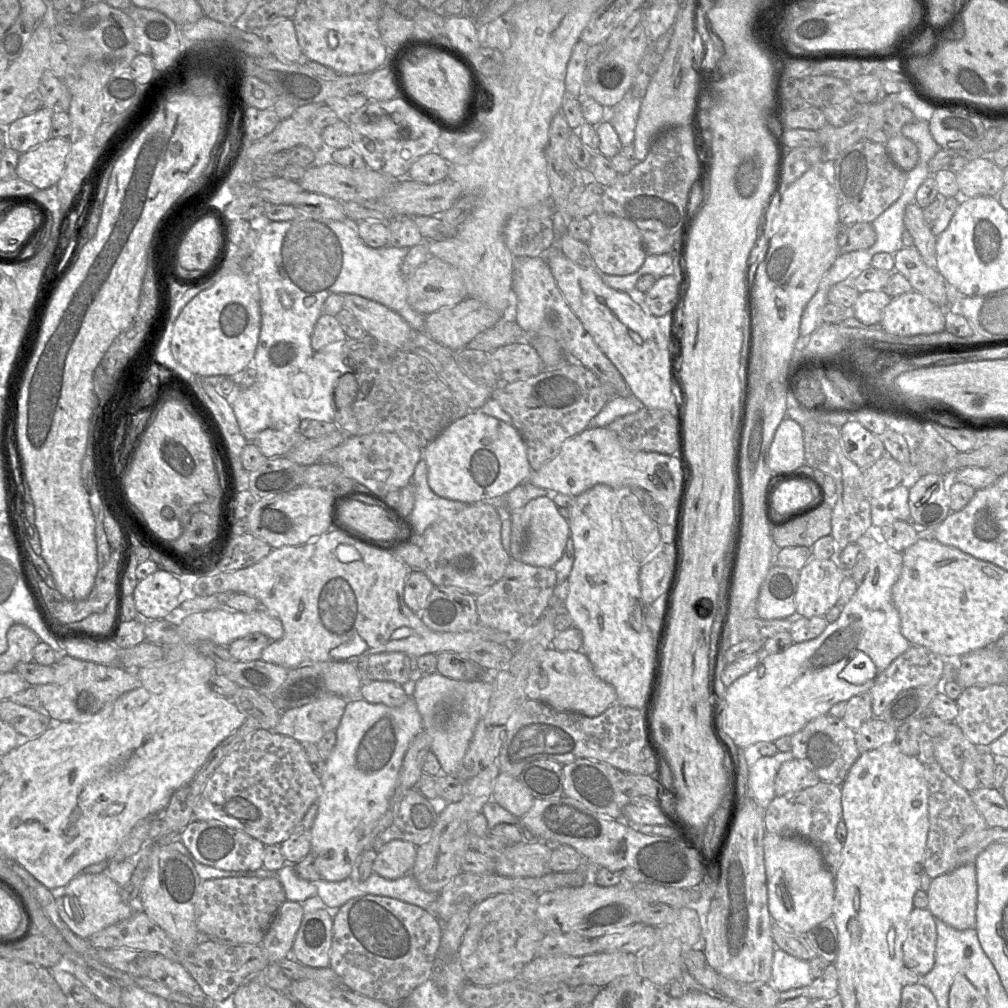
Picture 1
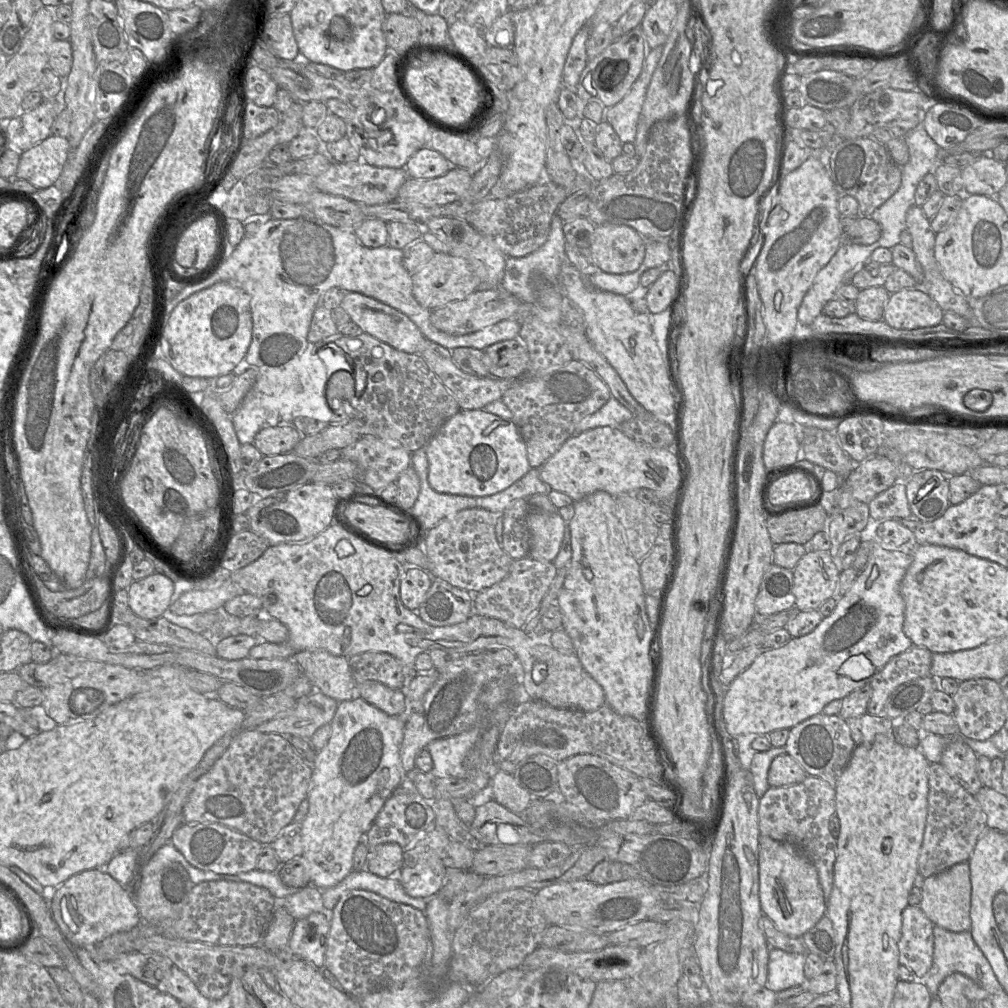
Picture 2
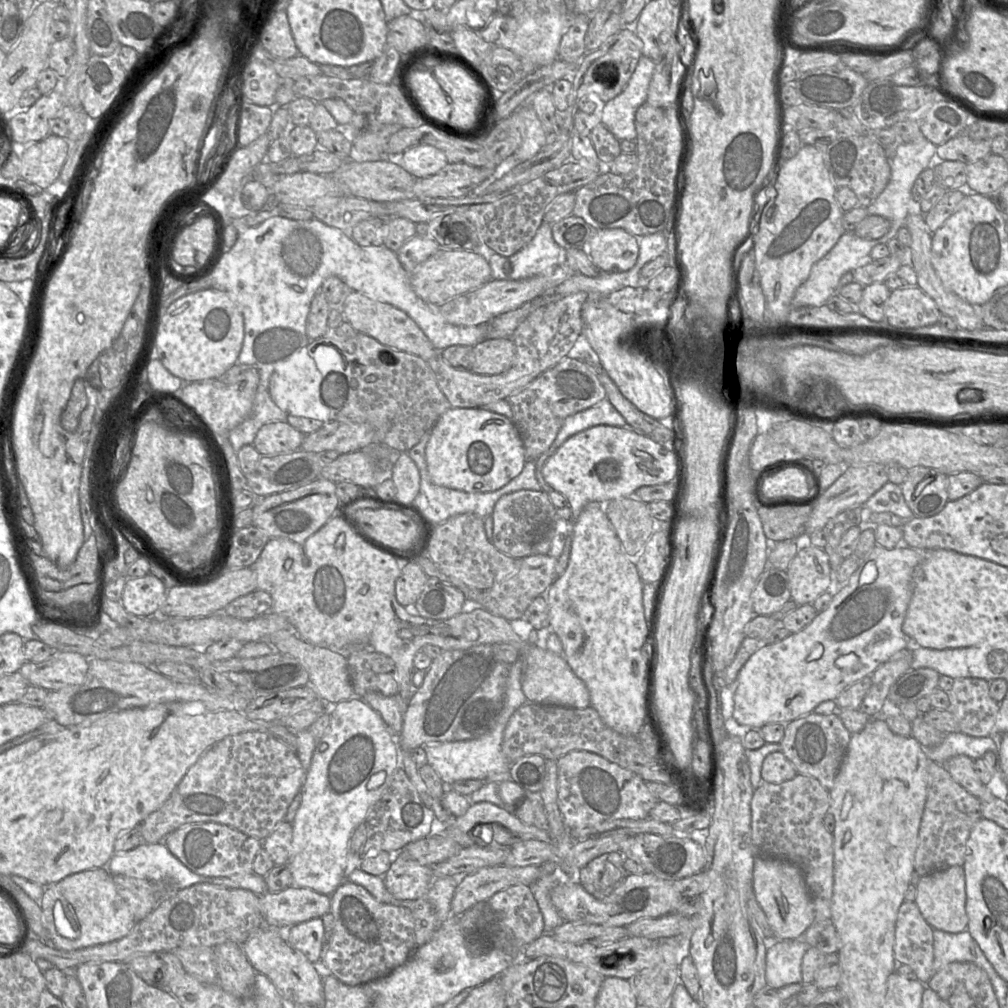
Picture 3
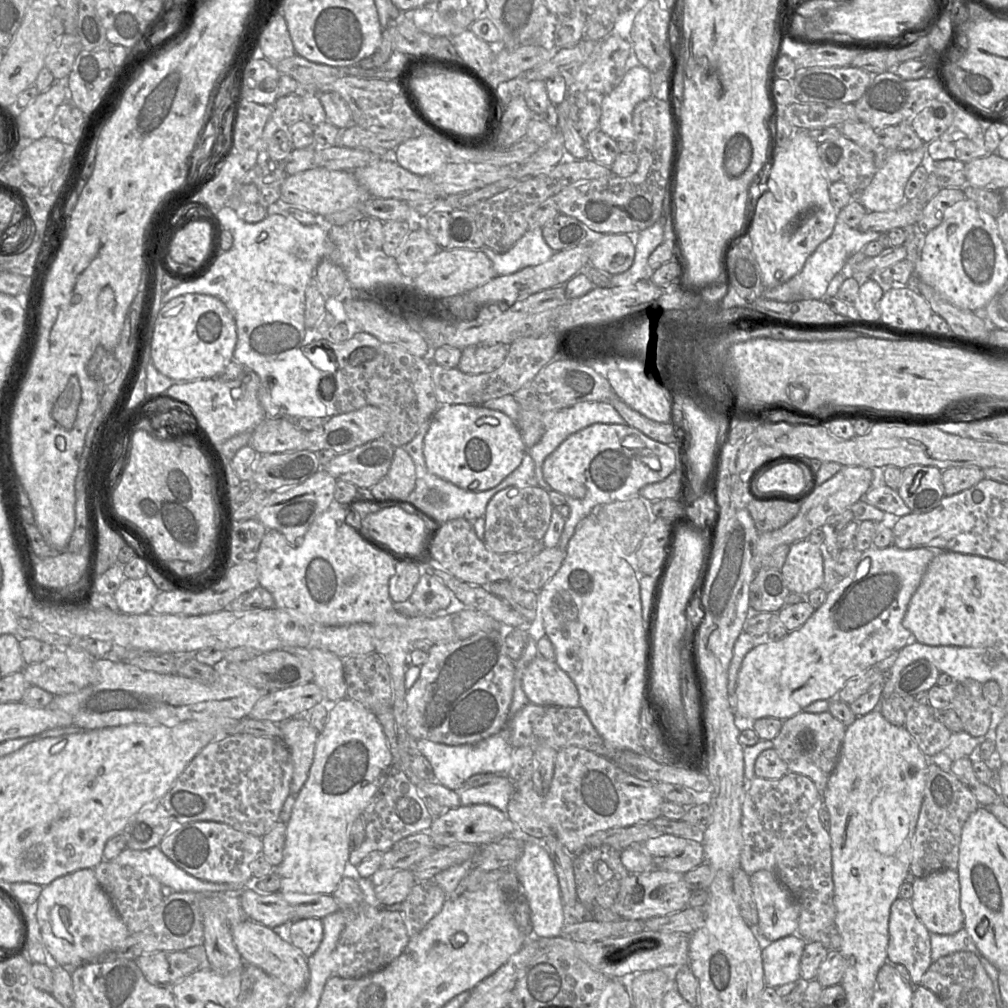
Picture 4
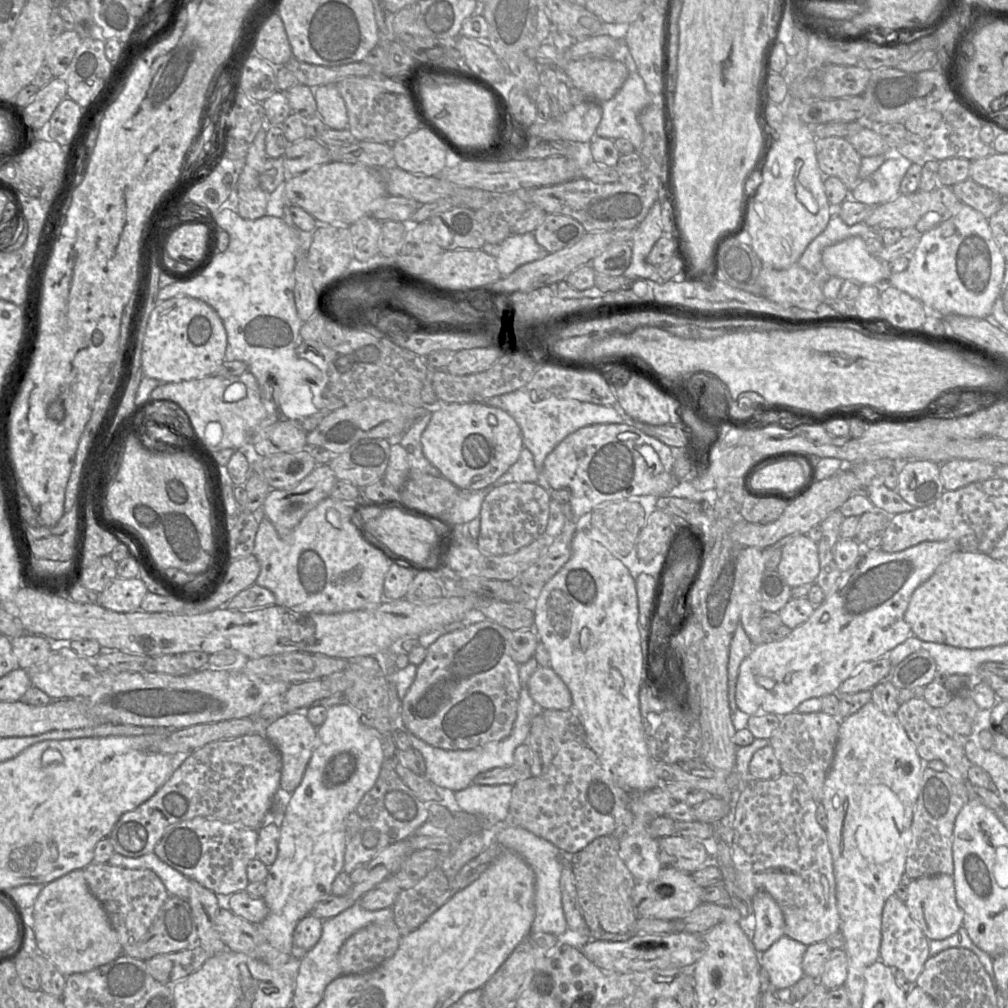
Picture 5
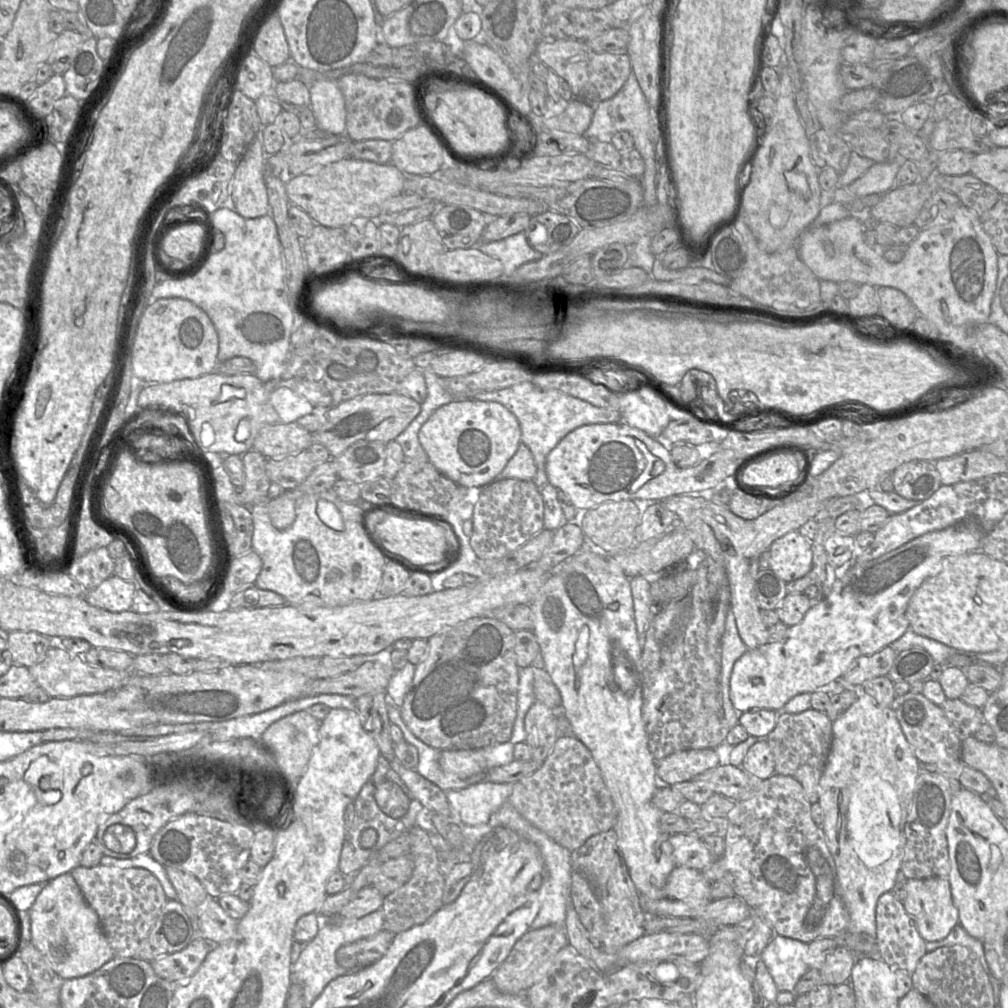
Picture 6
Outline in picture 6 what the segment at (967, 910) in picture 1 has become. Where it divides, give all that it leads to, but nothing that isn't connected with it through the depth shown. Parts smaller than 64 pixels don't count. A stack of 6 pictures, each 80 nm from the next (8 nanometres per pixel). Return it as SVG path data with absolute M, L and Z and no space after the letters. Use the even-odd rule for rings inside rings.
M948 878L908 879L906 891L907 897L903 901L904 908L926 942L943 940L959 923L959 911L954 905Z

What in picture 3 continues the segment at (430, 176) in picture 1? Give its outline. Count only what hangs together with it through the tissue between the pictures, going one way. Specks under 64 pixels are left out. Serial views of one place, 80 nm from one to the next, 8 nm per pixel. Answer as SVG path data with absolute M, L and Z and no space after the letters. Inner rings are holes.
M431 145L410 147L395 159L415 179L434 175L448 164L445 154Z

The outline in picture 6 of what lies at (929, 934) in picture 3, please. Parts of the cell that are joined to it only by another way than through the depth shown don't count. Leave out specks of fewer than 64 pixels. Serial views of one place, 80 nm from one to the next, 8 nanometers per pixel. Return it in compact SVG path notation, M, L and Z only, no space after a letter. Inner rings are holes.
M892 893L882 894L876 905L877 956L892 970L906 970L912 975L921 958L927 953L926 941L921 937L915 923L907 914L904 905Z

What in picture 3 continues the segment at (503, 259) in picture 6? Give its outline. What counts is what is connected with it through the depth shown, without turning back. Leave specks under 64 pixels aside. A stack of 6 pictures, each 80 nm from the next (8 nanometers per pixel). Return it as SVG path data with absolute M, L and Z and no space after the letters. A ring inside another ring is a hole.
M542 223L533 239L510 257L487 252L491 278L495 280L528 279L562 263L562 254L566 250L562 250L553 240L551 225Z

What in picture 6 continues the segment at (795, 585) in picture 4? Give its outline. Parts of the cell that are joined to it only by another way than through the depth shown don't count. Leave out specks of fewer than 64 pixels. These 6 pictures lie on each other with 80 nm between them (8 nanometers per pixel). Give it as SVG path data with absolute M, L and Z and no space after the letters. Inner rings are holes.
M799 531L775 540L769 550L769 569L786 583L800 579L812 570L812 542Z

